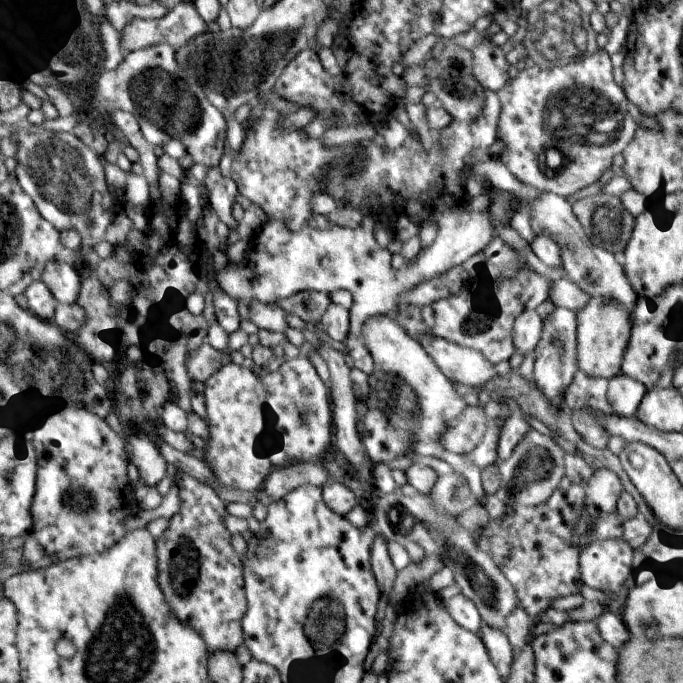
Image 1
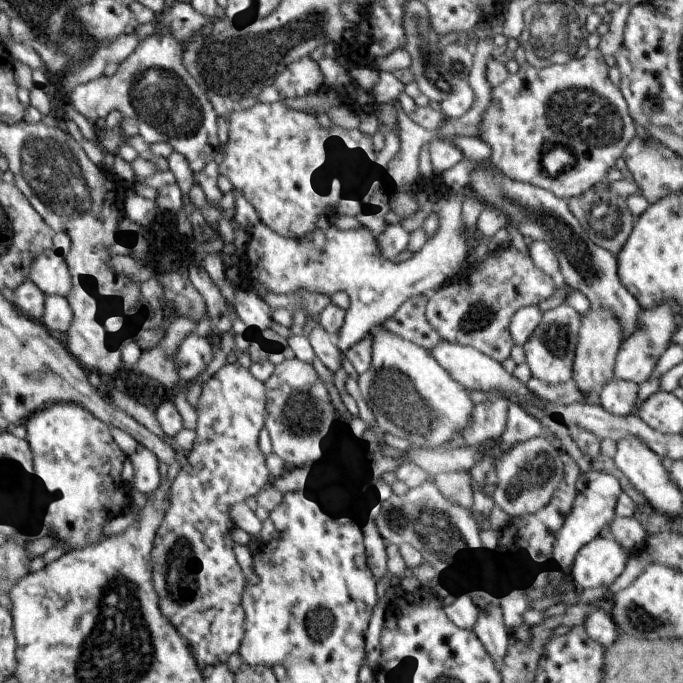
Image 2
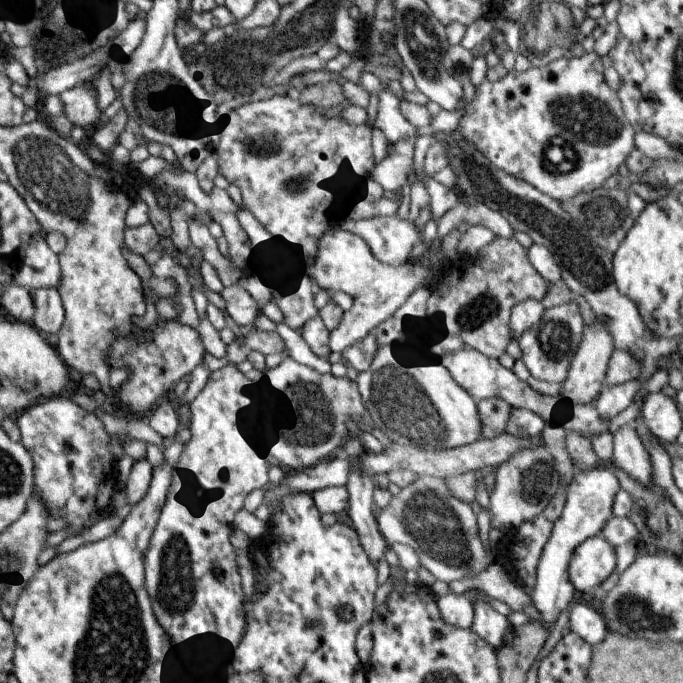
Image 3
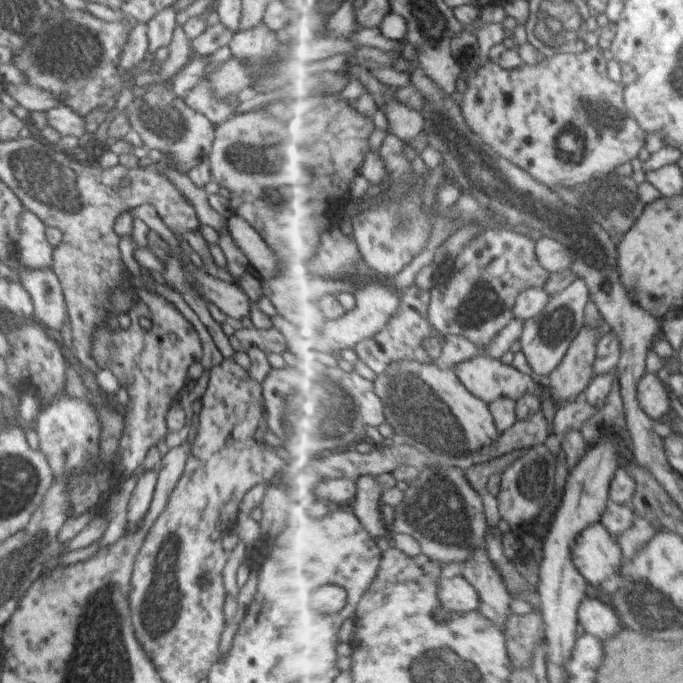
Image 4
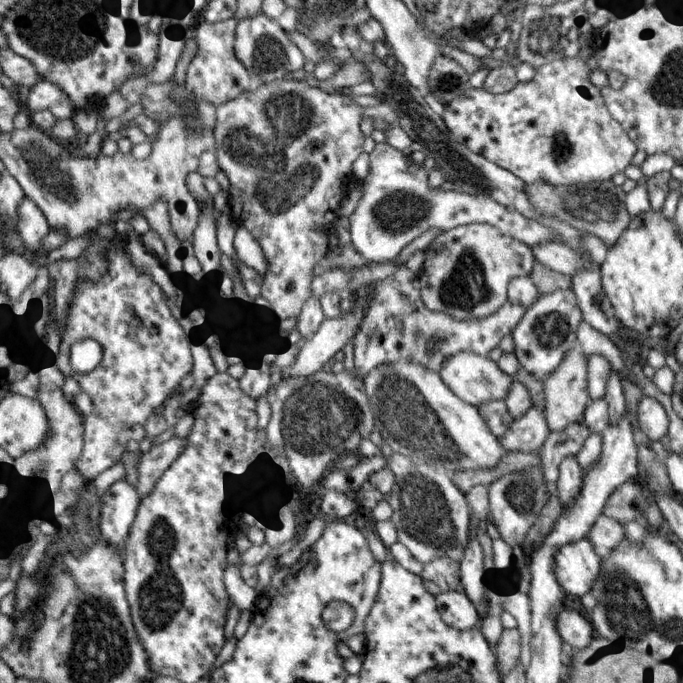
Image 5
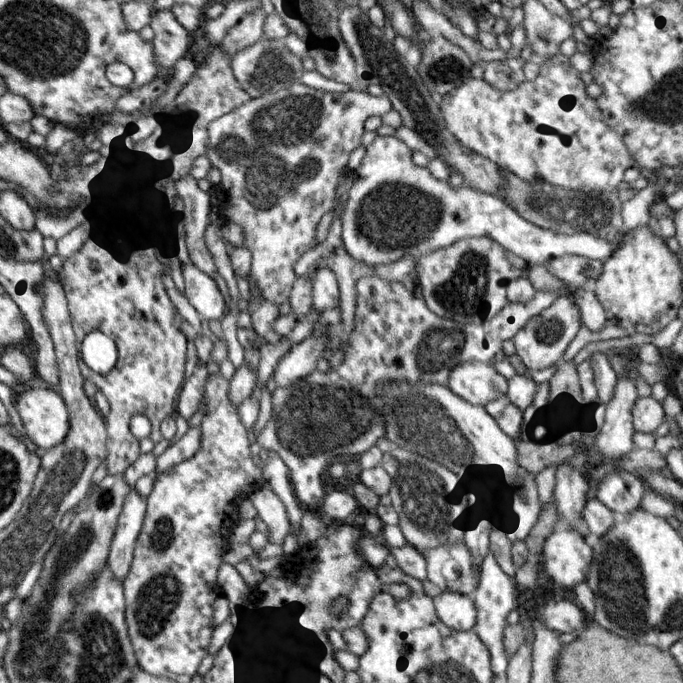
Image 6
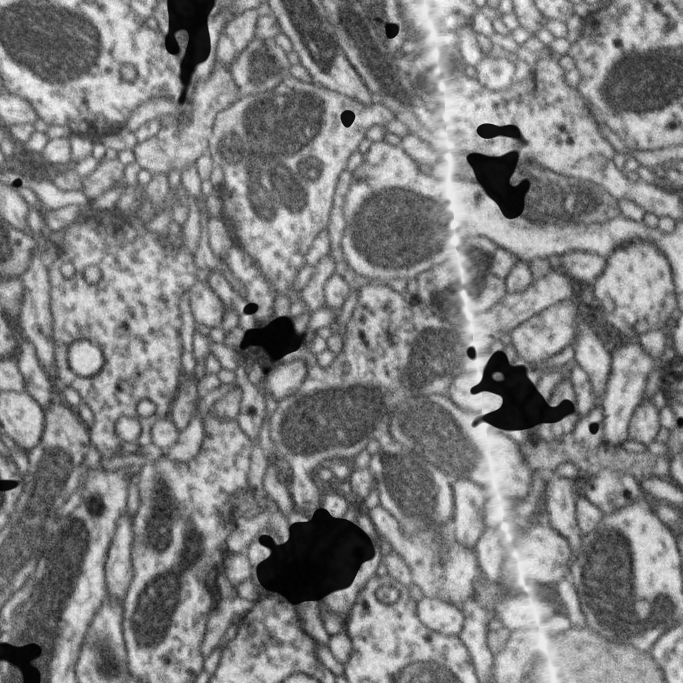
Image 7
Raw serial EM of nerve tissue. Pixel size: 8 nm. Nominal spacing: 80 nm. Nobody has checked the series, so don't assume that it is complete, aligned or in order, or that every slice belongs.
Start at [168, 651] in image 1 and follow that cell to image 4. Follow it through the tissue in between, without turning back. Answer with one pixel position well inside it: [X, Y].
[73, 658]

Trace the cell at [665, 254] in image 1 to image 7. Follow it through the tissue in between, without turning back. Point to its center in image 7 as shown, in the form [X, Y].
[638, 291]

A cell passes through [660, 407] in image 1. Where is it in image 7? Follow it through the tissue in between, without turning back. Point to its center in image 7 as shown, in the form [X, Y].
[645, 425]

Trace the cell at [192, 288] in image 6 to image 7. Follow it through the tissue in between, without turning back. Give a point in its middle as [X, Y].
[208, 311]

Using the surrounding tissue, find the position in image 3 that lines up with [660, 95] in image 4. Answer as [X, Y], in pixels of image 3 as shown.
[651, 102]

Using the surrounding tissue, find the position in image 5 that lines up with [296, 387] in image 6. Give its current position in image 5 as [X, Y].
[304, 386]

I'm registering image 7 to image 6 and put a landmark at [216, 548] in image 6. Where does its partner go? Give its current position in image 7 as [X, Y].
[217, 556]

